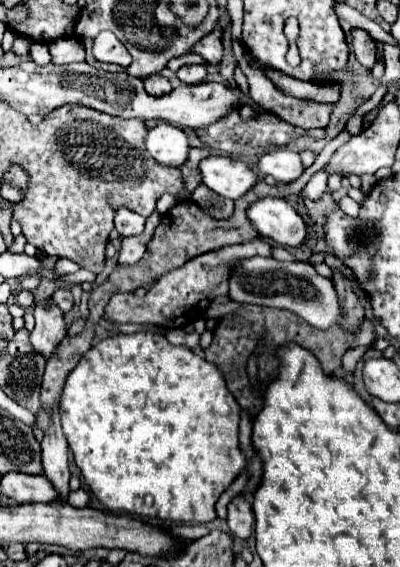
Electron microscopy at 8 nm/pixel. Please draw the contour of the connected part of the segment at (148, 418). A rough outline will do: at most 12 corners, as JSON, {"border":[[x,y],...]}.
{"border":[[118,334],[60,414],[102,506],[212,522],[246,468],[222,372]]}

